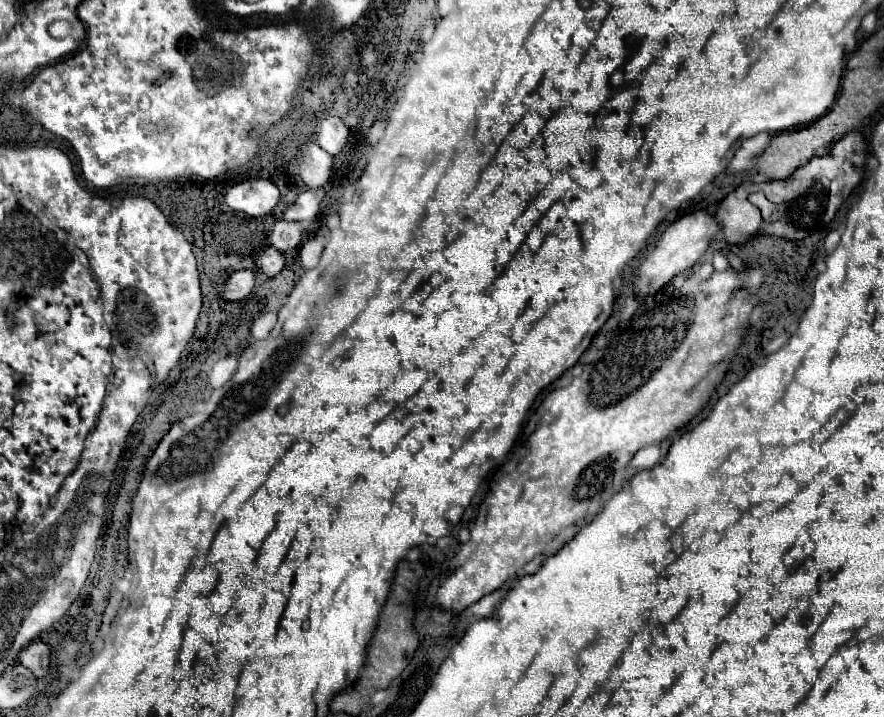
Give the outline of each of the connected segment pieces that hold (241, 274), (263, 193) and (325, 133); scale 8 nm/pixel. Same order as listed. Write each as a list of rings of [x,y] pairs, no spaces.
[[[251,270],[233,272],[223,284],[223,300],[243,300],[255,286],[255,276]]]
[[[249,178],[229,188],[225,202],[249,216],[265,216],[279,202],[279,190],[271,180],[265,178]]]
[[[329,116],[321,122],[319,134],[317,134],[317,142],[323,150],[327,150],[331,156],[337,156],[349,138],[349,128],[335,116]]]

